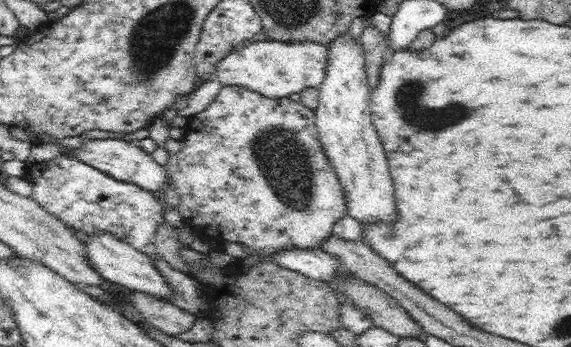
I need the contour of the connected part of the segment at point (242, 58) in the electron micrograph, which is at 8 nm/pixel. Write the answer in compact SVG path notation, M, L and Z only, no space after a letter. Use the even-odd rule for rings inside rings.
M265 39L255 41L241 50L226 54L216 68L216 78L223 86L242 86L268 99L301 95L306 88L319 88L328 68L328 45L316 42L282 42Z

